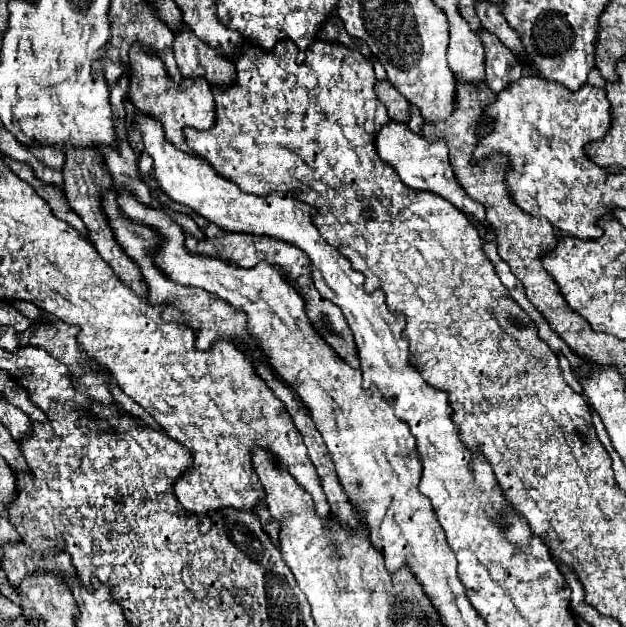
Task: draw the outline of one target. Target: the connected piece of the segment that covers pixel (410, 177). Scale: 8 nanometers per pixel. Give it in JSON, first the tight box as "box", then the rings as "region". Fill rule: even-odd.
{"box":[375,119,485,223],"region":[[[391,119],[387,125],[383,125],[379,129],[379,133],[375,135],[375,149],[379,153],[379,157],[389,163],[395,173],[399,175],[399,179],[415,191],[431,191],[437,193],[439,197],[451,201],[457,209],[461,209],[463,213],[469,213],[473,217],[477,217],[481,223],[485,223],[485,207],[481,207],[477,201],[473,201],[463,187],[457,183],[453,169],[449,165],[449,155],[447,155],[447,145],[445,141],[427,141],[423,135],[413,133],[407,123],[403,121],[395,121]]]}

